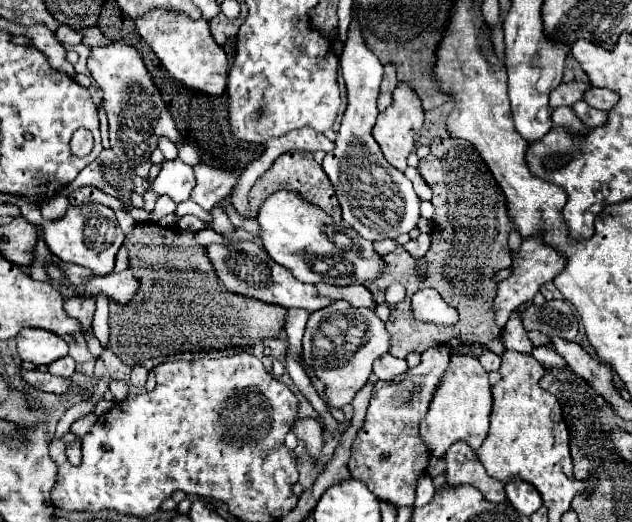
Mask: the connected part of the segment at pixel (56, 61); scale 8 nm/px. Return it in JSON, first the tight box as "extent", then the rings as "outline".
{"extent":[22,25,76,77],"outline":[[[32,25],[32,27],[26,27],[26,35],[22,35],[22,37],[26,37],[32,47],[36,47],[38,51],[42,51],[42,53],[48,57],[50,65],[52,65],[56,71],[66,73],[66,75],[70,75],[70,77],[76,75],[74,65],[68,63],[66,57],[64,57],[66,49],[56,41],[54,31],[46,29],[46,25]]]}

